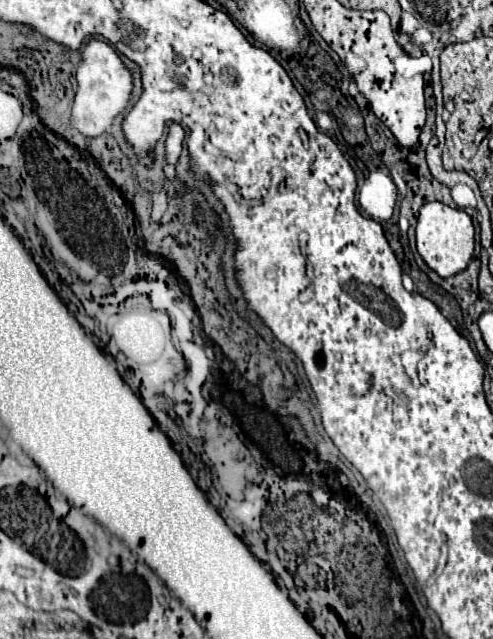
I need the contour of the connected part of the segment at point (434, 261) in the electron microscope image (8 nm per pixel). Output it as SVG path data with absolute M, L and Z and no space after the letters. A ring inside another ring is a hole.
M439 201L425 203L421 207L419 223L417 223L417 251L439 277L453 277L469 267L475 247L473 237L475 237L475 229L471 217L465 211L451 209Z

